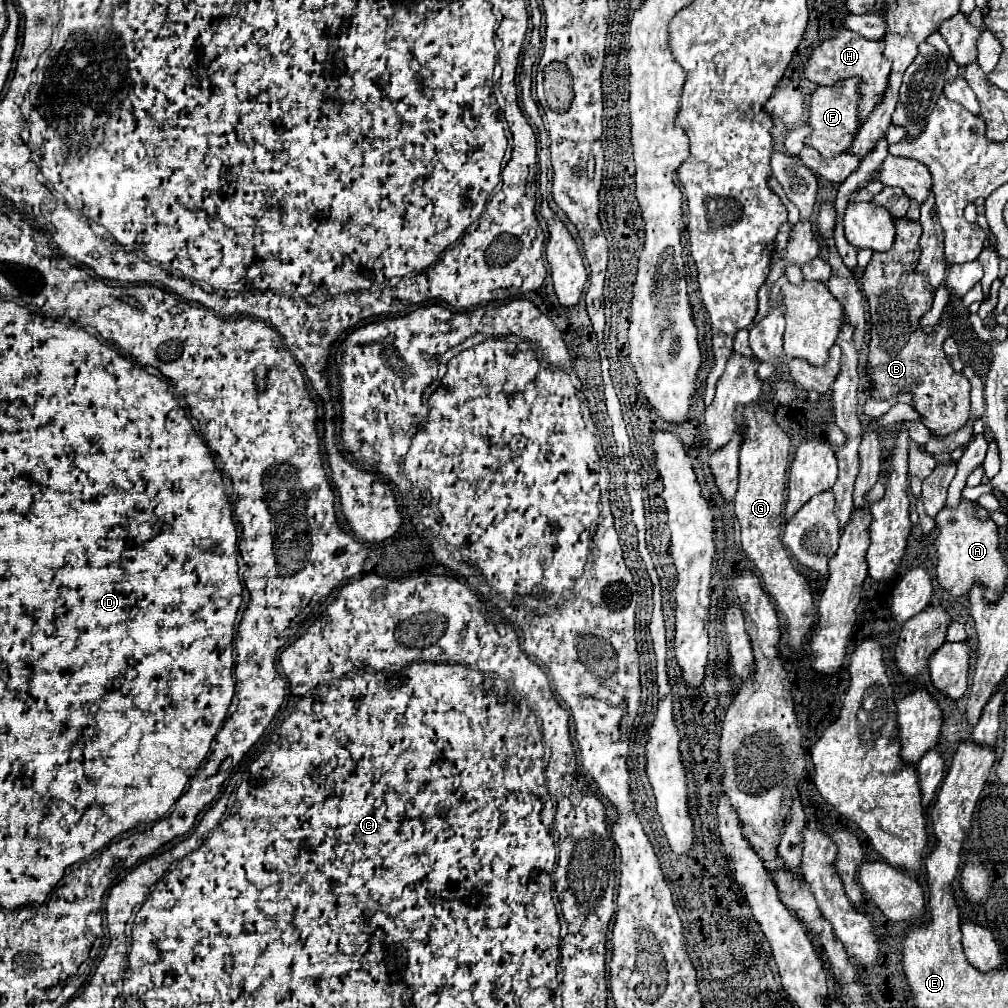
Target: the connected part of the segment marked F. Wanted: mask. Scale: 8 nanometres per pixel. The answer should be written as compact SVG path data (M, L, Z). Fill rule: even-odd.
M858 77L838 81L830 87L818 87L812 93L812 101L808 107L806 121L812 123L812 135L806 139L806 145L820 151L822 157L826 157L826 159L832 159L832 157L838 157L838 155L850 151L852 143L858 135L858 129L860 129L860 109L858 109L860 99L862 99L862 95L860 95Z

